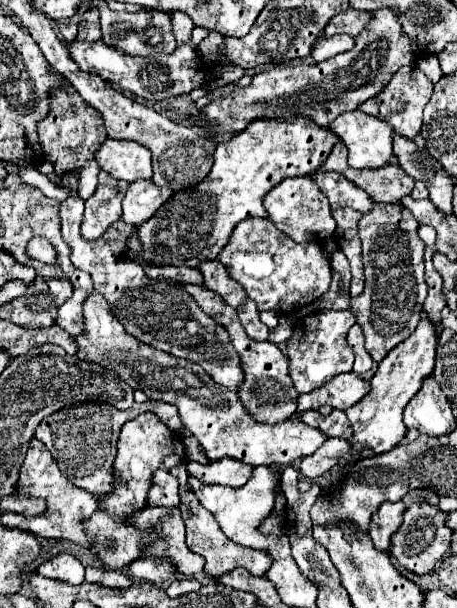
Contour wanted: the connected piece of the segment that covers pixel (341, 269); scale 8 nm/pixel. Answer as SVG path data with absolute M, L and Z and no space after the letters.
M340 247L330 255L330 261L332 261L332 269L342 275L342 291L348 291L348 283L350 283L350 263L344 257L344 253L340 251Z

